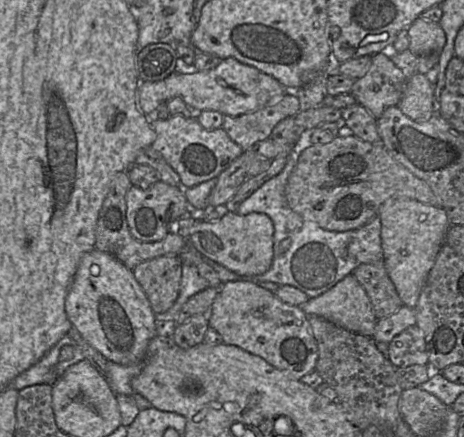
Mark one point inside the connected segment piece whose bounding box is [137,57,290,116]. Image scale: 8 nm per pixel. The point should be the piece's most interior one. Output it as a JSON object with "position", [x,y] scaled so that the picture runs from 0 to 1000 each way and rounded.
{"position":[502,201]}

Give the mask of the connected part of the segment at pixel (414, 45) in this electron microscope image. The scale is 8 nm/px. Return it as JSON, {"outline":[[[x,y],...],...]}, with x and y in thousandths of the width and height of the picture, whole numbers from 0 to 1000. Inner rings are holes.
{"outline":[[[899,41],[879,64],[879,114],[903,128],[953,117],[961,98],[961,78],[944,50]]]}

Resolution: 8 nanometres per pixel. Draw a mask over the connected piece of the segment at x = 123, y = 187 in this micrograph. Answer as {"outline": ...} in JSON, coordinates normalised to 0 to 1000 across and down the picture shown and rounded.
{"outline":[[[263,391],[244,407],[233,442],[216,478],[205,522],[205,568],[235,579],[287,618],[300,602],[349,584],[379,584],[405,556],[405,547],[377,529],[366,529],[349,549],[334,554],[306,554],[291,547],[280,529],[272,501],[272,442],[282,419],[276,391]]]}

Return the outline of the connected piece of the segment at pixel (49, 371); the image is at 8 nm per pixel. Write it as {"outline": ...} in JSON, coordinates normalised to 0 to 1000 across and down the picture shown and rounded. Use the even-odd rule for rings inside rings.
{"outline":[[[153,764],[131,773],[82,828],[41,856],[17,881],[37,895],[78,879],[114,881],[140,847],[183,822],[172,792]],[[138,792],[157,794],[153,822],[134,822],[131,801]]]}

